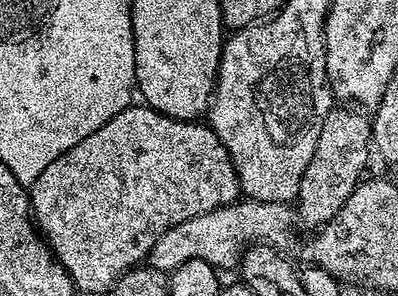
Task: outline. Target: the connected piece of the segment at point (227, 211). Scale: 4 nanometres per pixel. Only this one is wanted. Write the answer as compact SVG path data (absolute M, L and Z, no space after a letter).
M246 198L220 207L211 213L203 213L199 217L191 217L191 221L183 221L179 225L169 227L167 233L151 245L147 256L148 266L154 271L172 273L187 261L207 261L215 269L238 266L242 251L254 243L282 245L289 239L289 230L295 227L295 211L287 203L268 203L258 199Z

